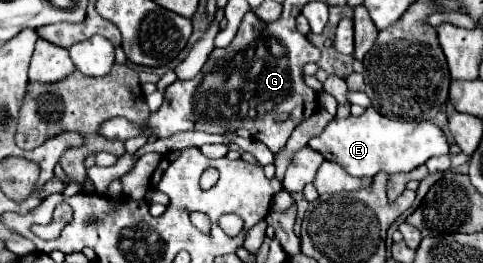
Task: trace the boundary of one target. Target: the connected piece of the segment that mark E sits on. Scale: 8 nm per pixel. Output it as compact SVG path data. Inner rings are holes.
M369 107L361 117L349 115L347 119L333 119L325 131L309 141L309 147L319 151L327 161L339 163L353 177L375 177L379 171L389 175L411 171L423 165L429 157L447 155L449 143L445 133L429 123L415 121L391 121Z

